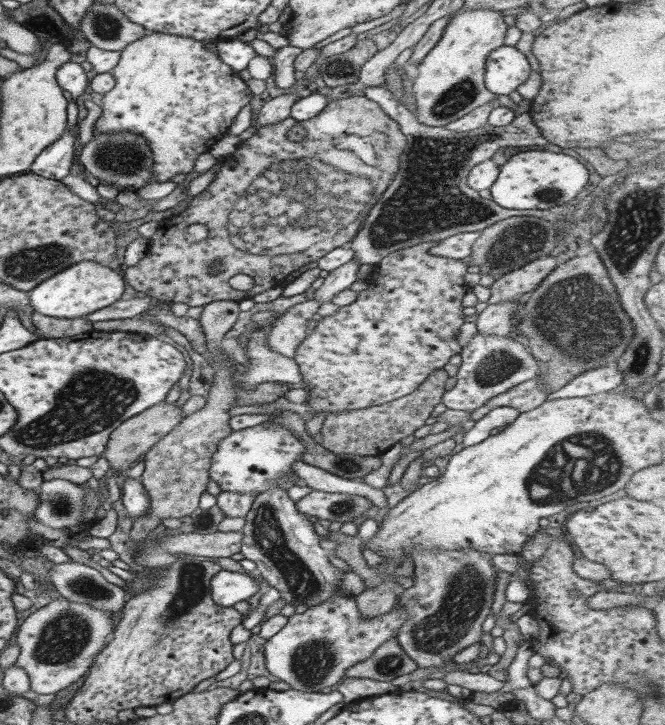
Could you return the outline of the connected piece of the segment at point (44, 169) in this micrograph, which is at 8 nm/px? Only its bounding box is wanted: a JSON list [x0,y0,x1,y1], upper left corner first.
[29,126,75,180]

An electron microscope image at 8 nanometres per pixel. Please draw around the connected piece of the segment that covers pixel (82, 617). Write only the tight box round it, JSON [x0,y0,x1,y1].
[14,597,116,694]

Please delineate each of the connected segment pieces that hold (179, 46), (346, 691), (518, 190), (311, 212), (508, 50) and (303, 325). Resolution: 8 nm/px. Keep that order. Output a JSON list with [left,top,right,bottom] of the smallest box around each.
[[92,32,253,184],[335,676,398,705],[489,150,588,210],[123,96,406,306],[484,45,529,95],[267,300,319,357]]

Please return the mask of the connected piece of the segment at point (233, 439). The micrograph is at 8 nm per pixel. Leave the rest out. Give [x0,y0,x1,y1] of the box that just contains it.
[208,424,304,496]

